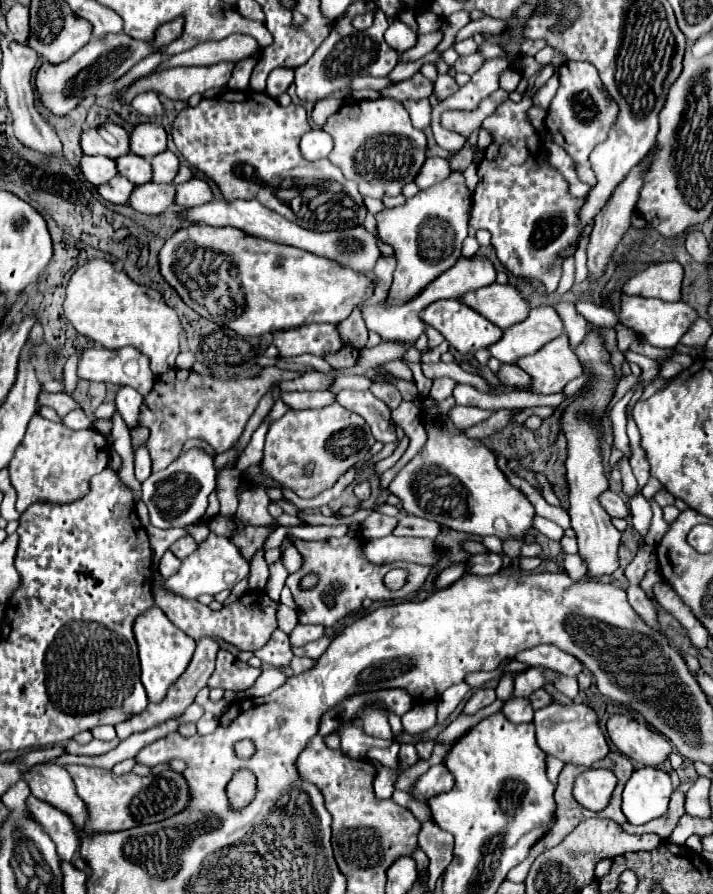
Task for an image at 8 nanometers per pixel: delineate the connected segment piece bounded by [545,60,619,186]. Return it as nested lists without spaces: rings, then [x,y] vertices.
[[[573,60],[565,62],[559,68],[559,76],[561,76],[559,78],[561,84],[559,84],[555,98],[551,100],[545,122],[547,122],[547,128],[553,134],[553,138],[563,146],[563,150],[575,162],[575,172],[577,172],[579,180],[591,186],[591,184],[595,184],[595,174],[589,162],[591,150],[597,144],[601,144],[603,140],[607,140],[611,126],[617,122],[619,106],[607,94],[597,70],[589,62],[573,62]]]

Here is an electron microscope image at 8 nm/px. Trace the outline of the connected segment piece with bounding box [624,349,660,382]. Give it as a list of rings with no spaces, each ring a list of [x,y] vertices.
[[[629,349],[626,350],[624,354],[625,354],[626,360],[629,363],[633,362],[641,368],[642,373],[639,377],[640,381],[652,382],[653,380],[656,379],[660,371],[660,368],[653,359],[634,353]]]

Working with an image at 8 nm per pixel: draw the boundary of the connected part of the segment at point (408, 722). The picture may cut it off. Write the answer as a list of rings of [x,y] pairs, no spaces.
[[[415,704],[407,714],[401,716],[403,732],[407,732],[411,736],[421,736],[427,730],[431,730],[435,726],[435,708],[437,708],[437,704],[433,704],[433,706]]]

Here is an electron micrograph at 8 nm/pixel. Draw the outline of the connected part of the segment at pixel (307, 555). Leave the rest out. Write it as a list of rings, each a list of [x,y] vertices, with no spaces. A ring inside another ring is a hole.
[[[357,532],[355,536],[341,536],[341,538],[329,538],[329,540],[319,540],[319,542],[305,542],[295,538],[293,544],[297,546],[297,550],[303,554],[305,564],[299,572],[289,574],[287,578],[287,586],[299,606],[299,622],[301,624],[323,624],[323,626],[333,626],[337,620],[341,620],[343,616],[361,610],[361,604],[365,598],[371,600],[399,600],[405,598],[413,592],[417,592],[423,582],[431,576],[431,568],[429,566],[421,566],[421,564],[403,564],[403,562],[391,562],[391,564],[371,564],[365,556],[363,556],[363,546],[365,540],[361,540],[361,534]],[[393,568],[405,568],[409,572],[409,580],[407,584],[393,592],[389,588],[385,588],[383,584],[383,576],[393,570]],[[307,574],[317,574],[319,582],[317,586],[305,590],[301,588],[301,578]]]

